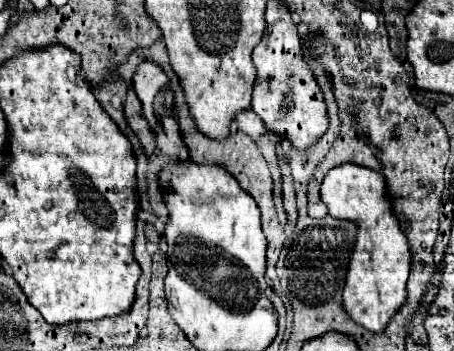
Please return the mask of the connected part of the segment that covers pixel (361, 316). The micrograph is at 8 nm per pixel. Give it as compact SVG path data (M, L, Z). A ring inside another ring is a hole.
M341 164L325 176L321 184L321 200L327 204L333 218L343 218L357 224L357 240L349 256L349 268L343 288L343 308L349 318L373 334L383 334L391 318L407 300L407 278L413 264L409 240L401 222L393 214L393 198L387 192L383 174L357 166Z

